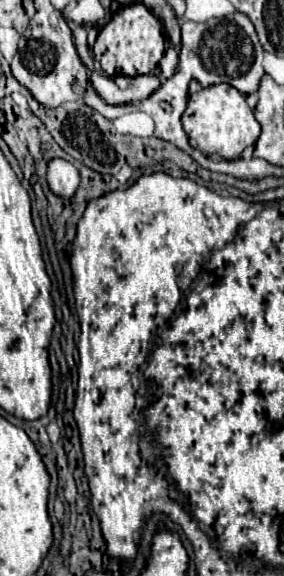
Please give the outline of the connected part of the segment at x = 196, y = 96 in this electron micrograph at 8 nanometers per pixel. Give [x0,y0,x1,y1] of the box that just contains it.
[182,83,260,159]

